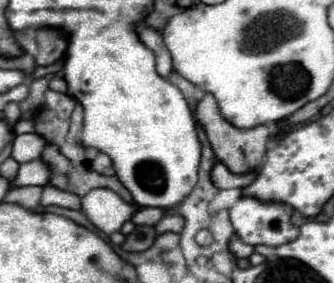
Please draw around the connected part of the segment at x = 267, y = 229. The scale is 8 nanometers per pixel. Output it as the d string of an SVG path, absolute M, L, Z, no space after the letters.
M240 198L230 208L230 222L244 244L280 246L298 236L284 204L262 204L256 198Z

